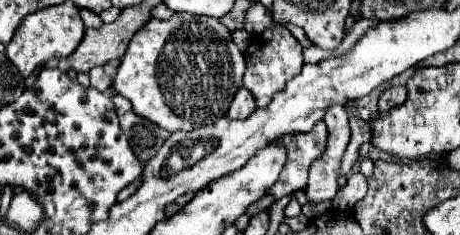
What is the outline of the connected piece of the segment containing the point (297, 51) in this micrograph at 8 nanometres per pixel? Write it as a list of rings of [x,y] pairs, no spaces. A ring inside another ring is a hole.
[[[268,27],[262,35],[254,37],[246,57],[246,71],[244,71],[244,87],[254,93],[258,107],[268,107],[272,97],[286,87],[286,81],[296,77],[304,65],[302,57],[302,45],[292,37],[292,33],[286,27]]]

